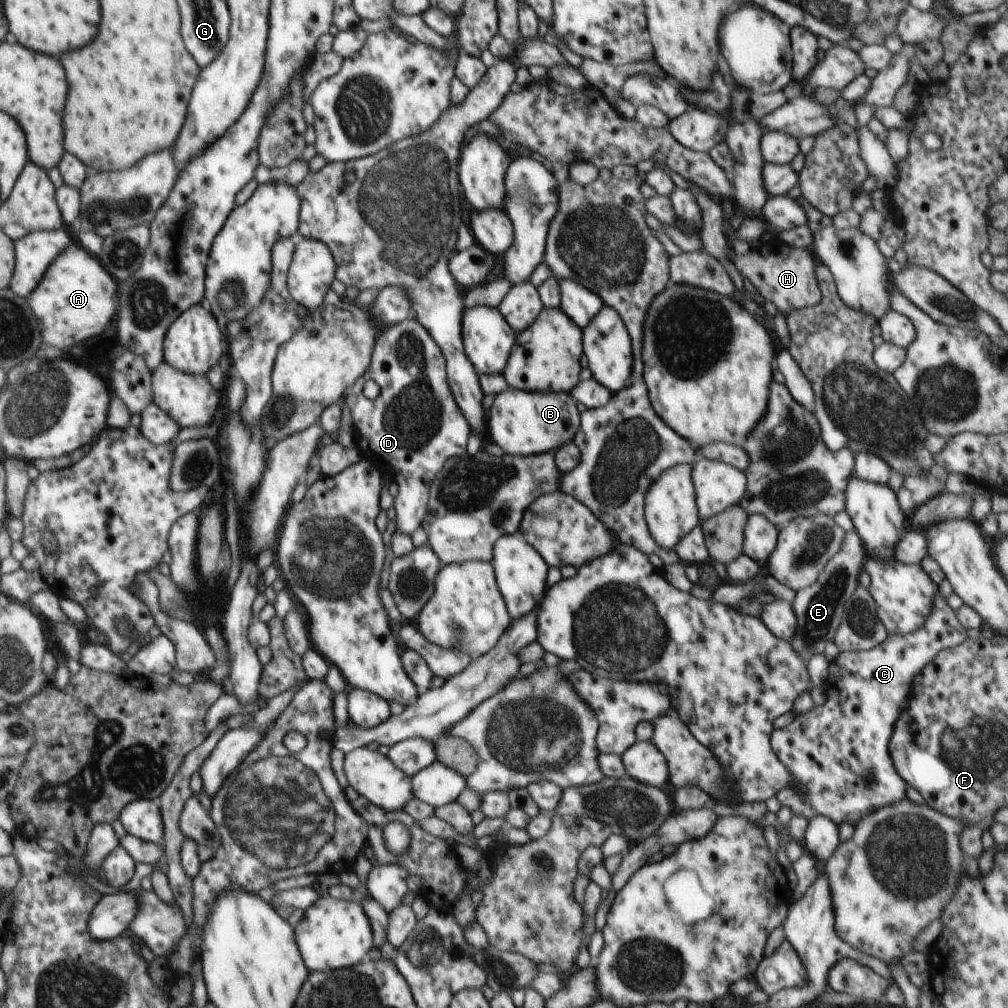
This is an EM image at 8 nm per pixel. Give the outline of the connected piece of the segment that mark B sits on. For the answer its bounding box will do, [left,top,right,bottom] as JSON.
[488,387,580,455]

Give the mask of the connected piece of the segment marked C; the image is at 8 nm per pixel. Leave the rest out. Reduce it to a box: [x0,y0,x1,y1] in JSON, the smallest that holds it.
[771,588,967,826]

